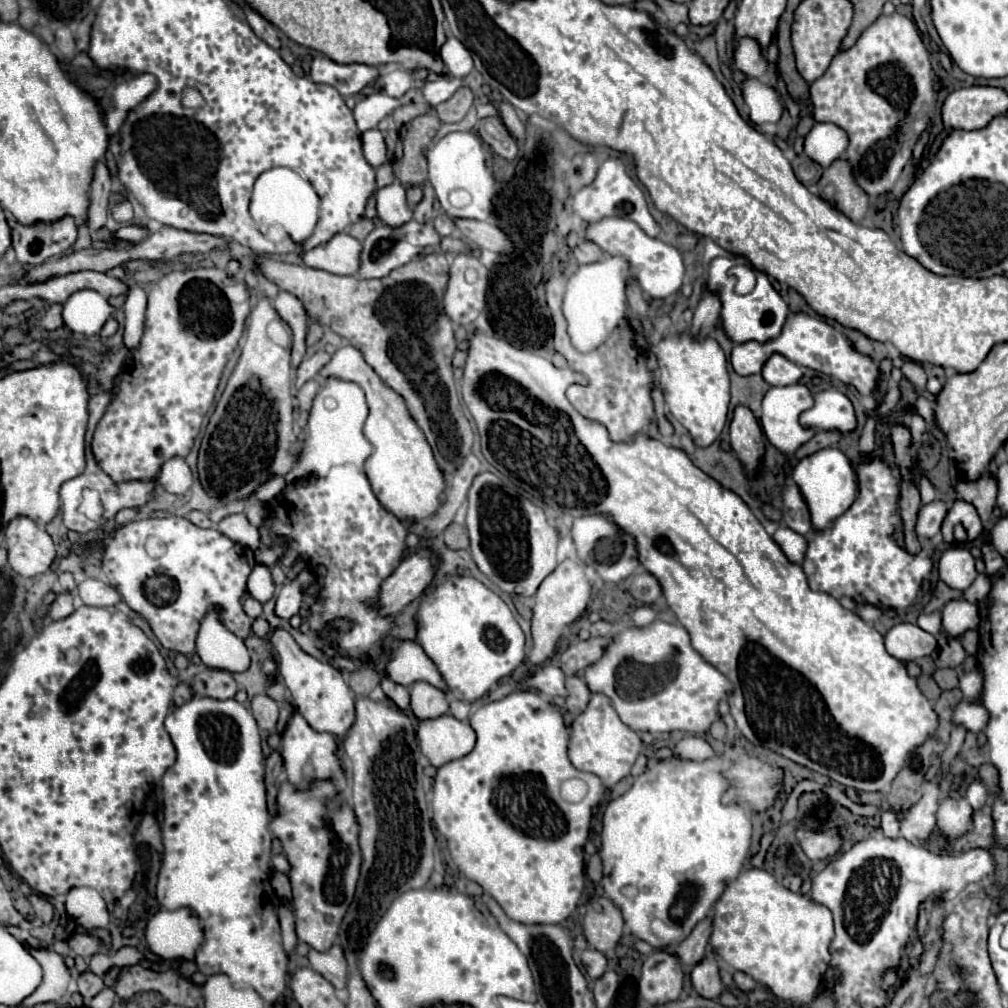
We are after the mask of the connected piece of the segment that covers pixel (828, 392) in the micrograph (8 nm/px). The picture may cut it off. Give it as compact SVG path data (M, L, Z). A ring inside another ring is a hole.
M822 389L814 395L814 405L800 415L806 429L838 431L842 435L856 429L856 413L852 401L838 389Z

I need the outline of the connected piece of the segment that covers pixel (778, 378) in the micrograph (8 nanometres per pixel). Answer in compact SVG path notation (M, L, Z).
M772 353L762 367L762 377L768 385L792 385L802 377L802 369L780 353Z

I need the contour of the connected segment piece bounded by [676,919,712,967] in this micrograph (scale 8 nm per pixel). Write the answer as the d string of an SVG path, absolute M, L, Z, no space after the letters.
M704 919L700 921L692 933L676 947L676 957L682 965L698 965L706 951L708 951L708 939L710 939L710 925L712 921L710 919Z

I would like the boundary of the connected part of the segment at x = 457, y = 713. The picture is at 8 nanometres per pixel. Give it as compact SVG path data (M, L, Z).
M460 699L450 701L450 715L456 717L456 719L460 719L460 721L466 721L468 715L470 715L470 703L460 701Z

